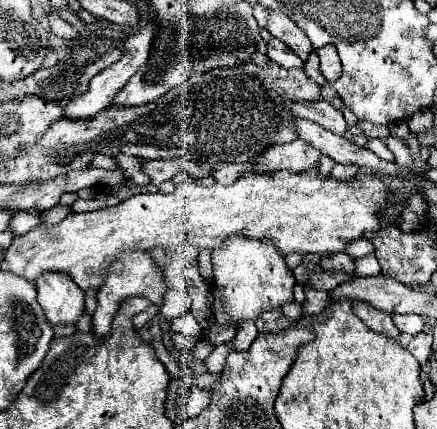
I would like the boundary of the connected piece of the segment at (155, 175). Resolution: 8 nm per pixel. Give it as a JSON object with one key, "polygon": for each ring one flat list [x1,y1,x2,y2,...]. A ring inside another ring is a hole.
{"polygon":[[146,160,144,162,144,174,150,178,154,186,160,186,166,180,174,180,180,174,188,176,210,176,210,166,206,164,194,164,186,160]]}

